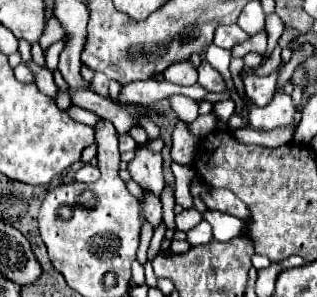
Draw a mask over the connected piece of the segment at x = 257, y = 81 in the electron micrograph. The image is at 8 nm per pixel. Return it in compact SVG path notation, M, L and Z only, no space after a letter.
M283 62L276 71L268 76L245 75L247 76L247 82L249 82L249 86L247 86L245 80L243 80L245 93L258 107L266 106L272 100L281 68L283 68Z

